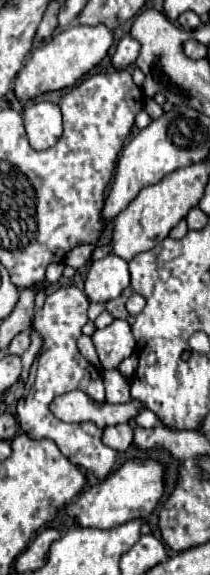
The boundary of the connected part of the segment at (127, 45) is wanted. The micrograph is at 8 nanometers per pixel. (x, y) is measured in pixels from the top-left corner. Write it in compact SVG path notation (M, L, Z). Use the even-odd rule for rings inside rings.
M126 34L126 36L118 42L118 46L116 46L116 54L114 54L114 58L112 58L112 66L114 66L114 68L128 68L130 64L136 62L138 54L140 54L140 44L138 44L138 40L132 38L130 34Z

